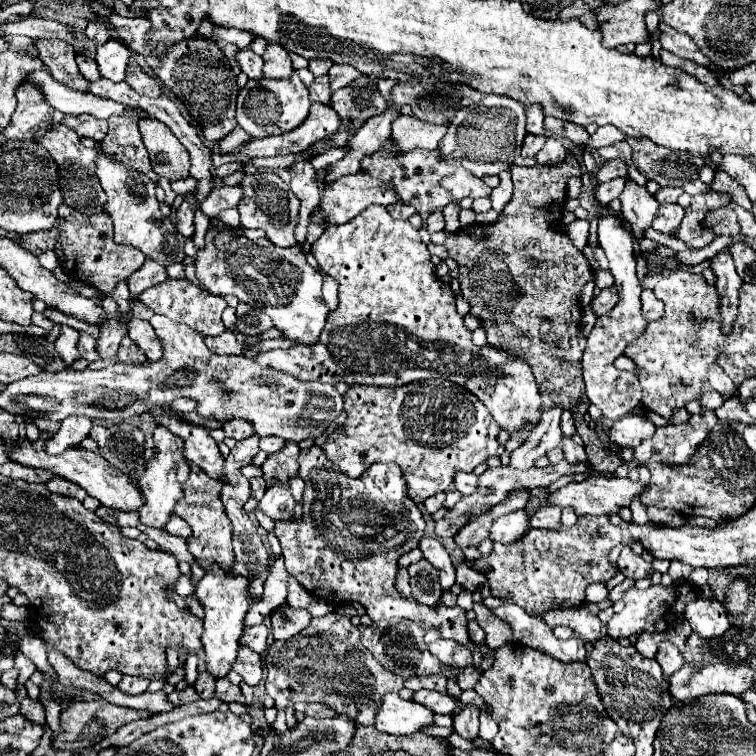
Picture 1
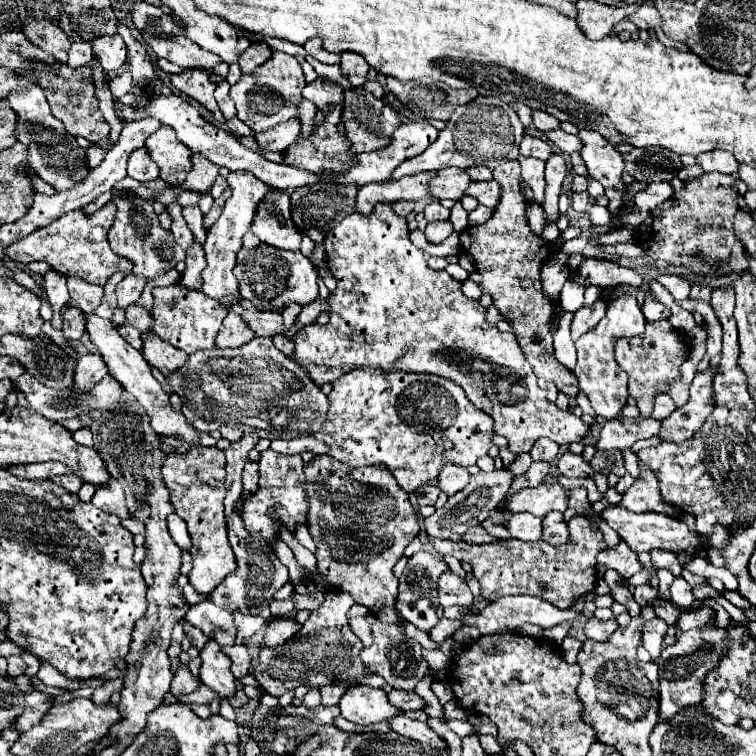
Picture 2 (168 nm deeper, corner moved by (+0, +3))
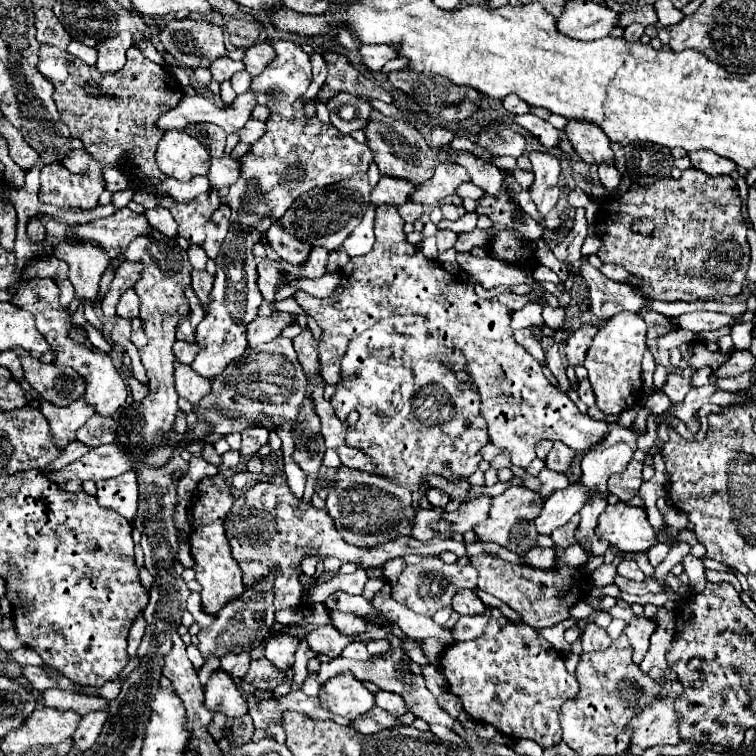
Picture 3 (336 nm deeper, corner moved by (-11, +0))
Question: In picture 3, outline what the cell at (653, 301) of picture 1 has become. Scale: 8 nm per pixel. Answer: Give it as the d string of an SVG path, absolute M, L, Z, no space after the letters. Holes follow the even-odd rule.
M693 312L693 314L683 314L683 316L671 318L671 320L677 320L677 324L681 328L687 328L691 332L717 330L717 328L723 328L723 326L729 326L729 324L735 322L733 316L715 314L715 312Z

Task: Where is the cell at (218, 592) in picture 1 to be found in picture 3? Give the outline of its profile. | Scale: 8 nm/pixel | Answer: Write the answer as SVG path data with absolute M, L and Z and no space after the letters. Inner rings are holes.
M215 670L205 684L205 706L215 712L223 712L229 718L247 714L247 700L239 692L235 680L223 670Z

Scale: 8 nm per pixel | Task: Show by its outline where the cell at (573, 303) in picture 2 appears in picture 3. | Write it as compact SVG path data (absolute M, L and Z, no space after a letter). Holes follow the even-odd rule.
M538 266L533 271L533 278L537 281L549 281L554 282L555 284L560 284L561 281L558 276L551 269L545 266Z

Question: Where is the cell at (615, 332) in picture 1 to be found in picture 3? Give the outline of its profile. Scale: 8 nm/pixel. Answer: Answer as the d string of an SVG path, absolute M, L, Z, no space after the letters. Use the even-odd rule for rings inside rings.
M619 312L609 318L605 326L597 332L587 358L585 368L589 370L589 382L597 396L597 406L605 414L619 416L623 410L635 406L643 398L643 380L641 380L641 360L645 352L645 334L647 324L637 312Z

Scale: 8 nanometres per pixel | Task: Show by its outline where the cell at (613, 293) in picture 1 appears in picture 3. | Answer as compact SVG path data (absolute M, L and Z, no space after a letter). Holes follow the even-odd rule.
M581 324L571 338L567 340L567 358L569 358L569 366L577 366L583 364L587 348L591 346L591 340L595 338L595 332L599 330L599 326L595 324Z

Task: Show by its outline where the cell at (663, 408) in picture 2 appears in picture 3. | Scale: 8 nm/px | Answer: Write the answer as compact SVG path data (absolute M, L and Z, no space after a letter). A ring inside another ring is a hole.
M655 392L653 396L643 398L643 400L641 400L641 406L651 408L653 414L661 414L661 412L665 412L665 410L671 406L671 402L669 402L669 398L667 398L663 392Z

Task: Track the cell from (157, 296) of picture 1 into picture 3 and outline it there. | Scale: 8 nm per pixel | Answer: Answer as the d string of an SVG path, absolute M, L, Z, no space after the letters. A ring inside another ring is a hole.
M177 340L175 346L173 346L173 352L175 352L175 358L185 362L185 364L191 364L191 360L195 360L195 356L199 354L199 346L195 342L185 342L185 340Z

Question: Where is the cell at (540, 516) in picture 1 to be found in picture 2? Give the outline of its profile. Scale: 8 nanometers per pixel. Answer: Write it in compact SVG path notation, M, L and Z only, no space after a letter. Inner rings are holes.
M548 513L544 519L542 519L542 525L544 525L544 533L542 533L542 539L550 545L562 545L568 541L568 527L566 527L566 521L562 517L562 513Z

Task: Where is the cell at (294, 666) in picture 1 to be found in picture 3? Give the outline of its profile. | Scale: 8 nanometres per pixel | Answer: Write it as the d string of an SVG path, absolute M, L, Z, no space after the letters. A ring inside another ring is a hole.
M257 658L251 662L251 668L243 682L251 684L257 690L275 690L285 680L285 672L279 672L275 664L269 664L267 658Z

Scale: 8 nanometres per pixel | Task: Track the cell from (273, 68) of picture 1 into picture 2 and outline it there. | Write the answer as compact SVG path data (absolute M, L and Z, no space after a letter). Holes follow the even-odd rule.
M254 41L240 57L240 67L242 67L242 73L244 75L250 75L258 65L262 65L268 57L270 57L272 49L269 45L266 45L265 41Z

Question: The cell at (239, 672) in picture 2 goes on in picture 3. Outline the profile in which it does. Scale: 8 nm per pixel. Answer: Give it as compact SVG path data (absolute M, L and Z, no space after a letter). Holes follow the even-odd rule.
M229 652L227 656L221 658L221 668L225 672L229 672L233 678L245 678L247 670L249 670L249 664L251 664L251 656L249 652L241 652L241 654L235 654L235 652Z

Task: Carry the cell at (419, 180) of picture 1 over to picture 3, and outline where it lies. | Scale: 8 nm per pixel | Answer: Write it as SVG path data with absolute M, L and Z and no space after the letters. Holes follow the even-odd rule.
M467 182L467 184L461 184L457 188L457 196L459 198L473 198L473 200L477 200L479 196L483 196L483 190L479 186L475 186L473 182Z

